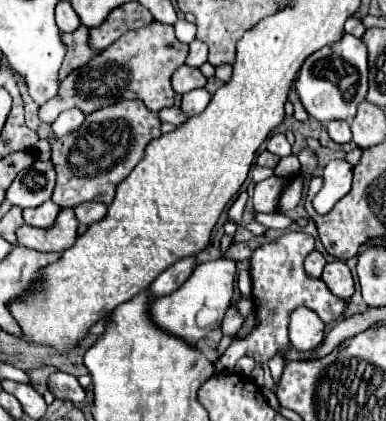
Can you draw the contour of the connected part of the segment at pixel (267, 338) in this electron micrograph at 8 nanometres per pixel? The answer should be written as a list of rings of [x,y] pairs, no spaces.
[[[287,232],[277,242],[265,244],[253,252],[251,266],[249,266],[251,280],[253,280],[251,300],[255,304],[259,324],[247,338],[235,338],[233,340],[233,344],[225,350],[225,354],[215,362],[215,374],[233,372],[233,366],[241,356],[253,356],[257,362],[267,364],[277,350],[285,352],[289,346],[289,338],[287,338],[289,316],[299,306],[311,308],[315,314],[321,316],[321,320],[326,325],[335,322],[343,314],[343,310],[345,310],[343,298],[335,298],[327,290],[323,280],[309,278],[303,270],[303,260],[313,248],[315,248],[315,240],[309,234]]]

